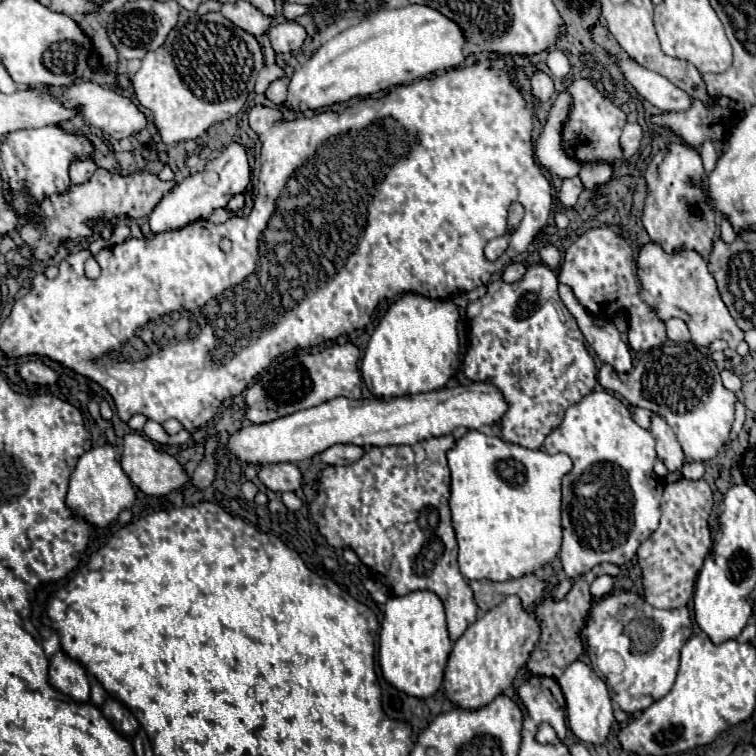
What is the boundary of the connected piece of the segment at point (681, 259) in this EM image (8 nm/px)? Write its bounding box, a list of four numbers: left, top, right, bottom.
[637,244,743,350]

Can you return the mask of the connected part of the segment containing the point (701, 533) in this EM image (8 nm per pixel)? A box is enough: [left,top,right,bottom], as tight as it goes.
[637,478,713,608]

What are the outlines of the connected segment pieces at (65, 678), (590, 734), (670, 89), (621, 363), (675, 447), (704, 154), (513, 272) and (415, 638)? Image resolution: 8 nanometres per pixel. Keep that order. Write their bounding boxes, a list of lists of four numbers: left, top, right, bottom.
[[49,650,89,702],[559,660,615,744],[619,56,693,112],[559,288,633,374],[651,416,685,472],[699,140,717,172],[503,264,525,282],[379,590,453,698]]

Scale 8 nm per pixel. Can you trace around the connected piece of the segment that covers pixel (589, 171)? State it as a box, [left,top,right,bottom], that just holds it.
[579,162,611,190]

